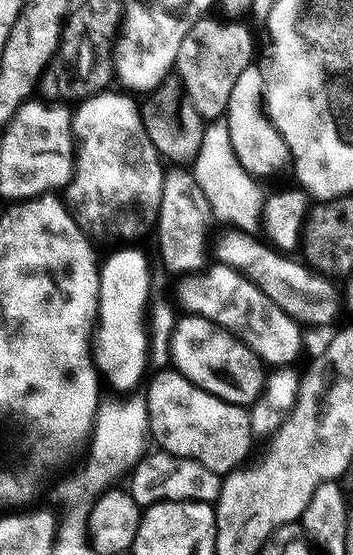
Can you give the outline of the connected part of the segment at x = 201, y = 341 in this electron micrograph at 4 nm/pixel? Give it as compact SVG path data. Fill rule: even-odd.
M190 313L176 318L171 331L170 366L180 371L193 385L230 403L250 405L265 386L265 364L237 338L200 315Z

